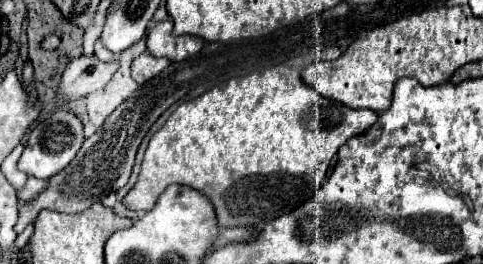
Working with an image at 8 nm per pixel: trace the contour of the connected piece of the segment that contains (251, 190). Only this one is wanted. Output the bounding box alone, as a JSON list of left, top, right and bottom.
[123,46,377,228]

